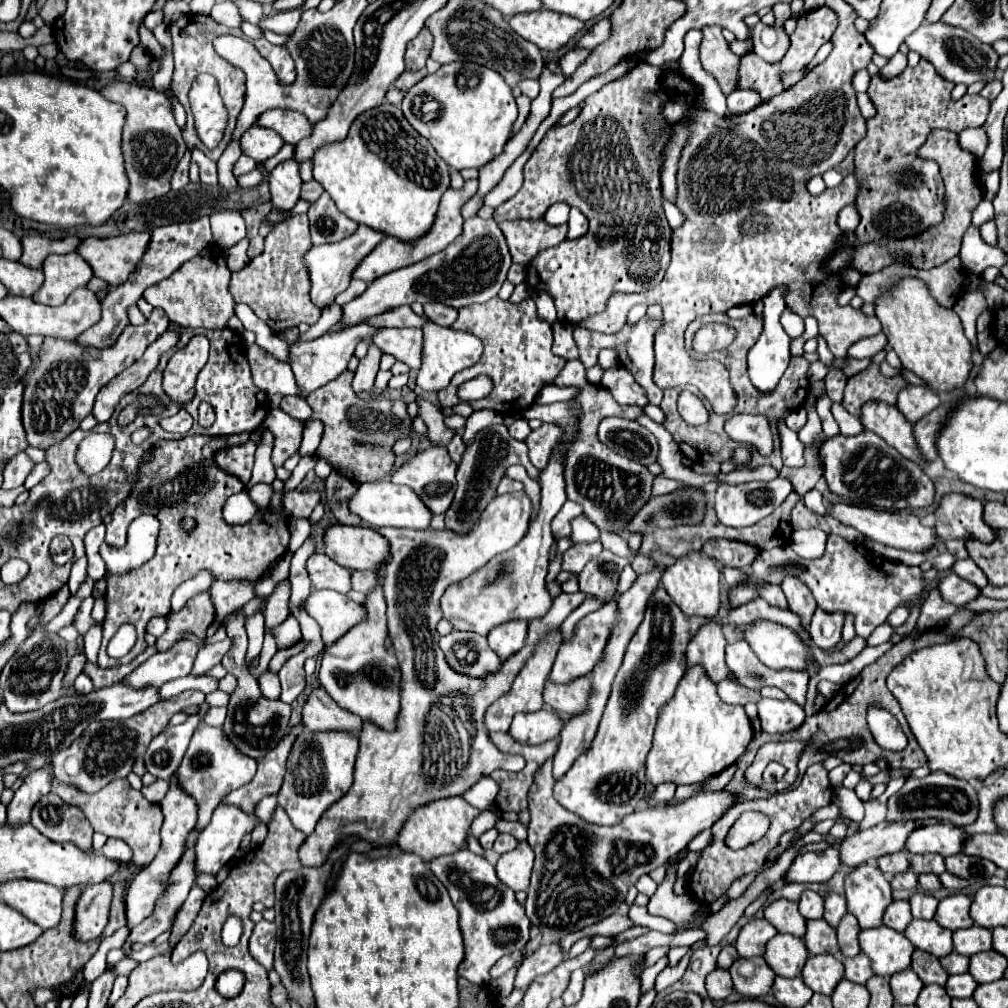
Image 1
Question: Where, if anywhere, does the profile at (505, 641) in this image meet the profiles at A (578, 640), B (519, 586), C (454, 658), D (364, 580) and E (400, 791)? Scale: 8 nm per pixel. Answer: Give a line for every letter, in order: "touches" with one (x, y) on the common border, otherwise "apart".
A: apart
B: touches (507, 622)
C: touches (492, 650)
D: apart
E: touches (521, 648)

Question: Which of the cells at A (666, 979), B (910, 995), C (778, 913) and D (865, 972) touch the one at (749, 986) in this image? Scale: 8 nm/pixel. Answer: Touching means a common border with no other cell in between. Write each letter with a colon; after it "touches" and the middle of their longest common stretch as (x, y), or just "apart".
A: apart
B: apart
C: apart
D: apart

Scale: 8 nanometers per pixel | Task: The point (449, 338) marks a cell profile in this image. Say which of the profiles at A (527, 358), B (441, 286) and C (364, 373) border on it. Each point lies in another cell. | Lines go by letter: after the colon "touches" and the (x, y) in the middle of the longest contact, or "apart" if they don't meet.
A: touches (474, 363)
B: apart
C: apart

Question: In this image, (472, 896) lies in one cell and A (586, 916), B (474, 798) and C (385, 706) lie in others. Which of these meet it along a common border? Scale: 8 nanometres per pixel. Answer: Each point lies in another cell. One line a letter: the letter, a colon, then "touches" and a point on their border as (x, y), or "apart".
A: touches (527, 915)
B: apart
C: apart

